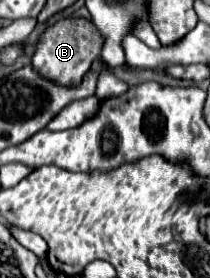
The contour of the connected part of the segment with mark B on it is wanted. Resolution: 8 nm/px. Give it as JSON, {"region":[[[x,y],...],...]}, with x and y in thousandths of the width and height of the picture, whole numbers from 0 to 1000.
{"region":[[[295,68],[190,126],[152,234],[171,255],[190,255],[190,270],[248,291],[286,291],[295,306],[381,306],[400,263],[429,248],[438,219],[476,198],[486,162],[495,140],[438,76]]]}

